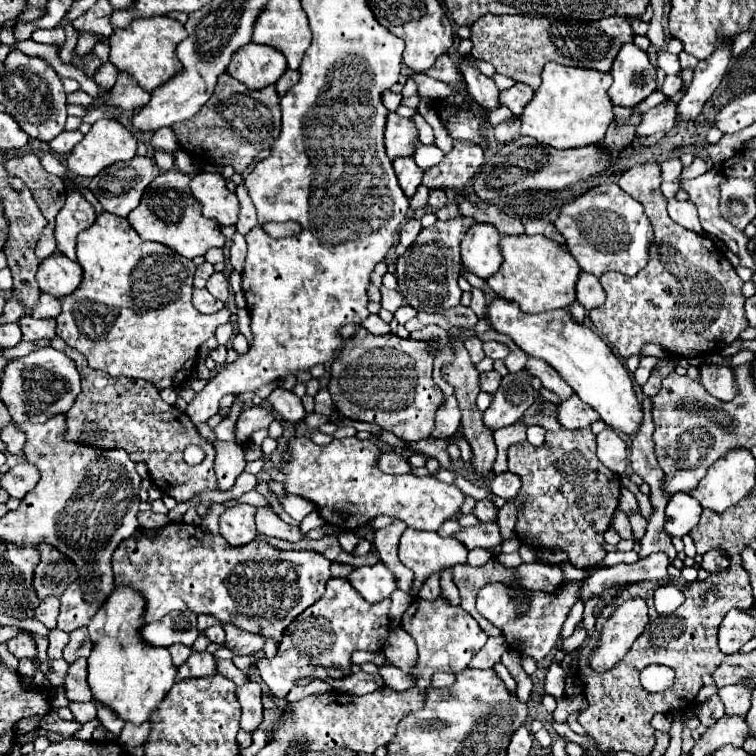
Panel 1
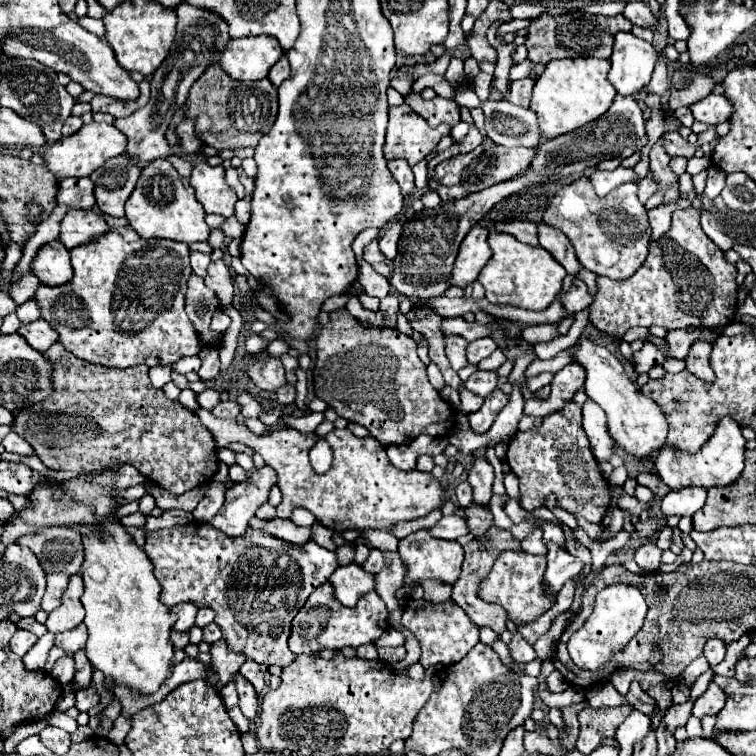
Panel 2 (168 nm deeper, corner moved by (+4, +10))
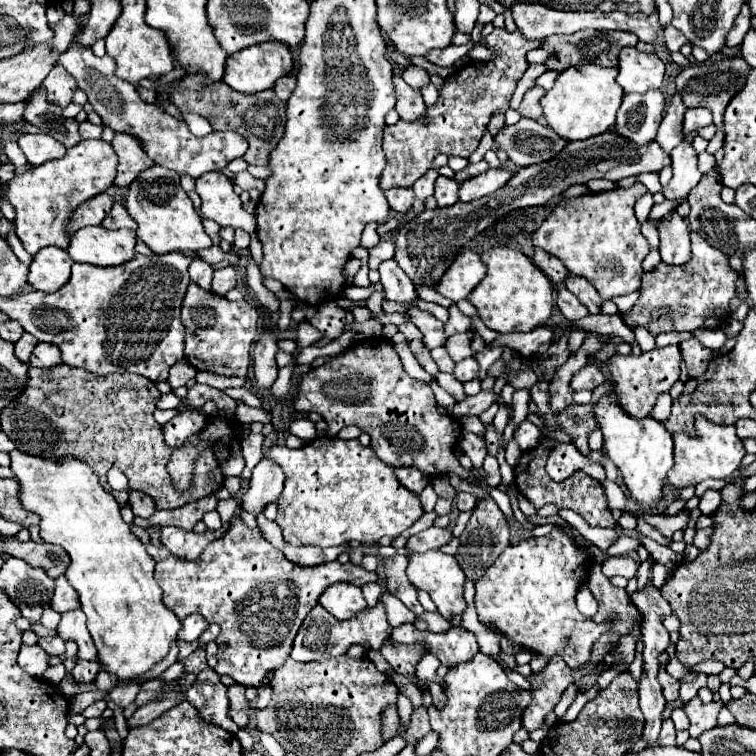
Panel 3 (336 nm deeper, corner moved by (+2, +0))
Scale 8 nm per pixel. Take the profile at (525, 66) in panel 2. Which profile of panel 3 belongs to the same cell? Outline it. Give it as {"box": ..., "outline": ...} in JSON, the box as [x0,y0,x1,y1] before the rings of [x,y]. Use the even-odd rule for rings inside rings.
{"box":[535,70,559,90],"outline":[[[547,70],[545,74],[541,74],[541,76],[535,80],[535,84],[541,86],[541,88],[545,88],[545,90],[551,90],[553,84],[555,84],[555,80],[557,80],[557,76],[559,76],[557,70]]]}

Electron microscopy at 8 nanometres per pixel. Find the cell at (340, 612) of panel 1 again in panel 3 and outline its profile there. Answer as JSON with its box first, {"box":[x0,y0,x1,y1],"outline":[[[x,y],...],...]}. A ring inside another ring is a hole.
{"box":[291,602,391,662],"outline":[[[377,602],[375,608],[371,610],[361,610],[355,618],[351,620],[335,620],[323,606],[315,606],[307,618],[303,620],[295,642],[293,642],[293,650],[291,650],[291,658],[299,660],[299,662],[311,662],[311,660],[323,660],[323,658],[333,658],[333,656],[341,656],[349,650],[351,644],[365,644],[367,648],[379,650],[383,640],[387,640],[391,636],[391,626],[387,622],[385,616],[385,608],[383,602]]]}

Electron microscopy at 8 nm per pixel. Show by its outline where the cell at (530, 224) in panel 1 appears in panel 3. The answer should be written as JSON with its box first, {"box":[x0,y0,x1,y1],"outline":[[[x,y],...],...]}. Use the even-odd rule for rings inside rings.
{"box":[565,274,603,314],"outline":[[[571,274],[571,276],[567,278],[567,282],[565,282],[565,288],[567,288],[569,292],[573,292],[573,294],[589,308],[589,314],[599,314],[599,312],[601,312],[603,300],[601,300],[601,296],[597,294],[597,290],[595,290],[585,278]]]}

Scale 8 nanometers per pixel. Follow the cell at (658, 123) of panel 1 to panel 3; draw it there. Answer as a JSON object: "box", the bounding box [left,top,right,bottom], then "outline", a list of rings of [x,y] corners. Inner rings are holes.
{"box":[675,58,751,130],"outline":[[[717,58],[705,64],[695,64],[685,68],[677,80],[675,88],[683,98],[683,104],[693,108],[693,106],[705,106],[713,112],[713,124],[723,130],[723,110],[727,108],[727,102],[743,88],[743,82],[747,80],[747,74],[751,72],[751,66],[745,62],[745,58]]]}

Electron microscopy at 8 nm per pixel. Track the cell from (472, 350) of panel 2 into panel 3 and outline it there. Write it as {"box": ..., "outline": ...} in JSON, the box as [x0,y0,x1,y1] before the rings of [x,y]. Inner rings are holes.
{"box":[453,358,479,382],"outline":[[[465,358],[465,360],[461,360],[461,362],[455,364],[453,376],[455,376],[459,382],[469,382],[469,380],[473,380],[473,378],[477,376],[477,370],[479,370],[477,360],[475,360],[475,358]]]}

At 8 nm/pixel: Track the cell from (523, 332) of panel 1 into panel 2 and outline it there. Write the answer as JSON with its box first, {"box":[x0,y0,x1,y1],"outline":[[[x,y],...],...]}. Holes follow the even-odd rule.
{"box":[571,338,667,458],"outline":[[[579,338],[575,342],[575,352],[571,356],[571,362],[581,364],[587,372],[587,396],[603,408],[607,414],[607,424],[609,424],[609,434],[617,442],[617,446],[625,448],[631,456],[643,458],[643,456],[655,456],[665,444],[667,438],[667,420],[661,412],[661,408],[645,398],[635,382],[629,380],[625,374],[623,364],[619,358],[615,358],[605,346],[599,346],[591,342],[589,338]]]}

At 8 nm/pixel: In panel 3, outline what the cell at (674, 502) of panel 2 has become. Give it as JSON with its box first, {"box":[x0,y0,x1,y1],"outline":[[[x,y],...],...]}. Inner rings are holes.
{"box":[699,490,721,516],"outline":[[[707,490],[703,496],[701,496],[701,502],[699,502],[699,508],[703,514],[707,516],[713,516],[717,512],[721,504],[721,492],[719,490]]]}

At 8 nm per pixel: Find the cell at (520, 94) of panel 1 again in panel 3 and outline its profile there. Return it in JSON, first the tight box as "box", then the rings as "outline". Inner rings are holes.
{"box":[519,86,545,120],"outline":[[[533,86],[527,90],[527,94],[523,96],[523,102],[519,106],[519,114],[525,118],[533,118],[533,120],[543,120],[543,108],[539,104],[539,100],[545,96],[545,90],[539,86]]]}

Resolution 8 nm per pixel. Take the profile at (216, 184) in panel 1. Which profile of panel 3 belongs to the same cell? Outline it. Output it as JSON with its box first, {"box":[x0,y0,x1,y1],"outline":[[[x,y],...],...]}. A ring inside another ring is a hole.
{"box":[195,172,255,232],"outline":[[[207,172],[197,178],[195,192],[203,200],[201,212],[205,218],[215,220],[219,226],[255,232],[255,216],[243,210],[239,196],[233,192],[233,182],[223,172]]]}

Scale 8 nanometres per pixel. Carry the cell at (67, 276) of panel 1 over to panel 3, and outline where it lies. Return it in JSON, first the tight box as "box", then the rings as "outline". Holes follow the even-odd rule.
{"box":[29,248,73,292],"outline":[[[41,248],[29,266],[29,284],[41,292],[55,292],[69,282],[73,260],[61,248]]]}

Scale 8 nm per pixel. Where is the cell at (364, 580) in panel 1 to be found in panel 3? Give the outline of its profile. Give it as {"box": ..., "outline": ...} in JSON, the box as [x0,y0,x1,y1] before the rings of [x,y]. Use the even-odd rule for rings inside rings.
{"box":[319,584,367,620],"outline":[[[333,584],[329,586],[321,596],[319,604],[325,606],[329,614],[333,614],[337,620],[353,618],[359,610],[367,606],[363,592],[353,584]]]}

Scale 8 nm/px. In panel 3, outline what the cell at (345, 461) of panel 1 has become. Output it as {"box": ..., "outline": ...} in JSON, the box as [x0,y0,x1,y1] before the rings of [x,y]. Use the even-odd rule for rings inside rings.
{"box":[265,436,423,546],"outline":[[[319,436],[307,442],[299,450],[287,446],[273,446],[265,450],[267,458],[273,458],[285,472],[285,488],[277,500],[277,524],[283,530],[283,538],[293,546],[341,546],[345,542],[379,542],[383,536],[397,538],[423,514],[419,496],[399,486],[393,468],[381,462],[369,446],[361,446],[359,440],[341,440],[331,436]]]}

